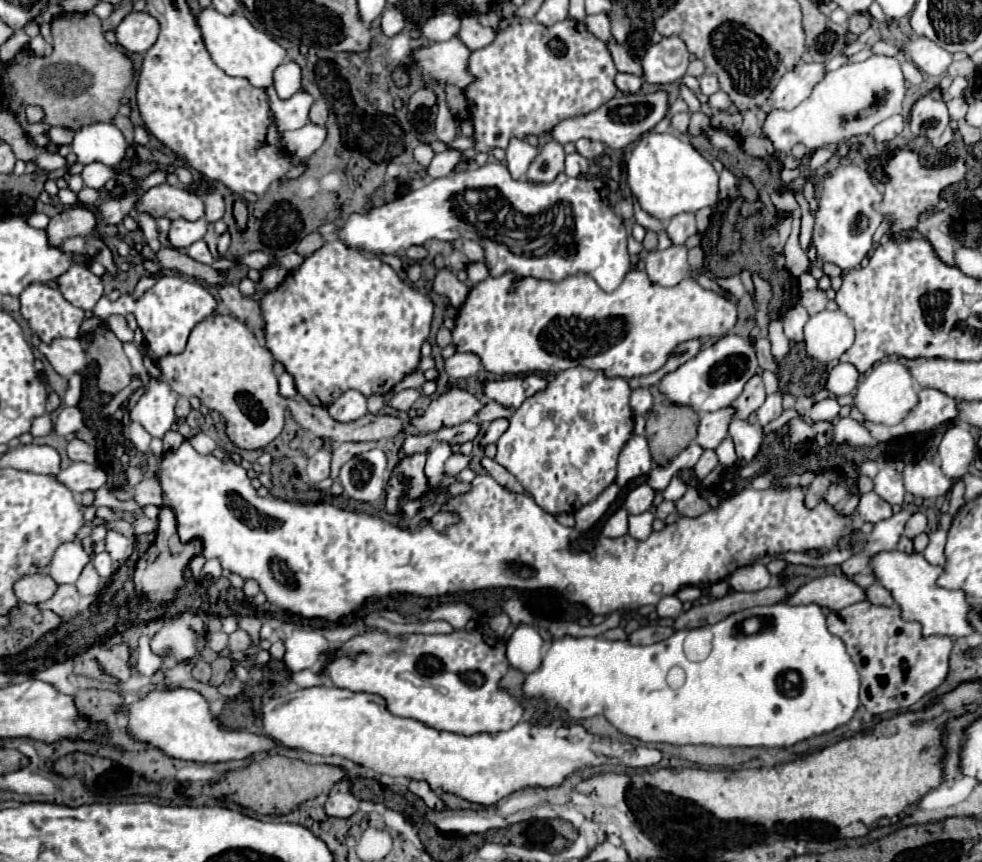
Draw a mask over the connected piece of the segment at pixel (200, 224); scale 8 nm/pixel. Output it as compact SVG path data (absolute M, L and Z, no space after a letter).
M176 219L170 225L170 233L168 239L172 243L172 247L176 249L186 249L192 243L200 241L206 235L206 219L198 219L198 221L186 221L186 219Z

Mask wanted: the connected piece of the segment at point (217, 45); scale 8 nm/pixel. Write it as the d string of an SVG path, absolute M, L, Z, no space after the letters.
M206 7L198 15L202 37L212 55L212 61L232 77L246 77L256 87L270 87L274 69L286 59L286 51L266 33L258 31L244 15L222 15L214 7Z

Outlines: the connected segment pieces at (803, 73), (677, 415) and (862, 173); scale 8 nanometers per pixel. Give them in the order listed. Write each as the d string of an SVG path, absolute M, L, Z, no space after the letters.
M800 61L792 71L788 71L780 83L774 87L774 91L770 93L770 99L766 101L764 107L768 109L782 109L782 111L790 111L794 109L798 103L802 103L812 87L824 77L824 67L820 63L804 63Z
M660 403L648 411L646 439L652 459L660 465L670 461L676 453L694 441L700 417L692 407L678 403Z
M838 165L830 177L820 181L820 211L814 215L816 225L812 233L812 243L818 249L818 255L824 261L836 263L842 269L858 267L868 251L872 249L872 237L878 225L884 221L884 215L876 211L876 203L880 203L882 193L872 183L870 173L856 165Z

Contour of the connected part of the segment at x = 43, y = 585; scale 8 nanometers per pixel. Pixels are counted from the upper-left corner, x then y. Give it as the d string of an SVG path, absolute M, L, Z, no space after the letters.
M22 575L14 583L14 593L20 601L24 603L44 603L56 593L58 585L54 579L42 579L42 577L32 577L32 575Z

